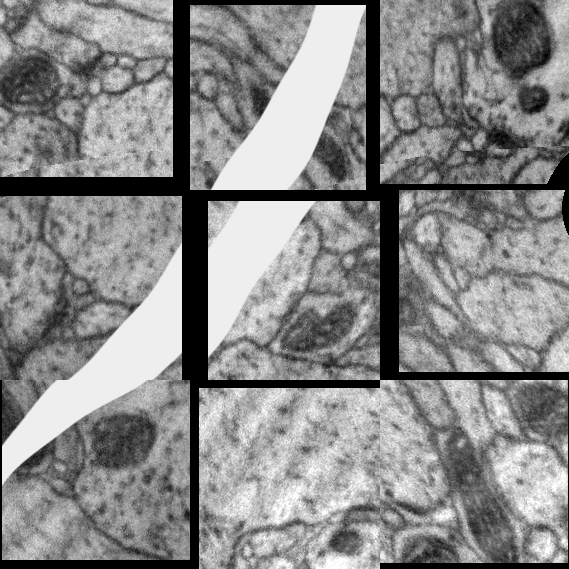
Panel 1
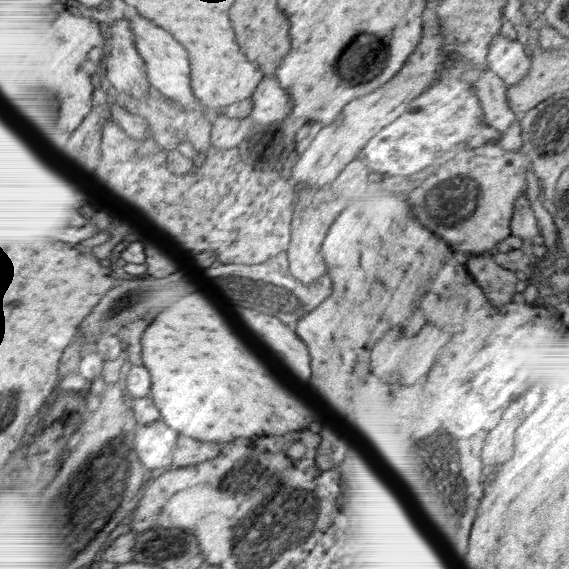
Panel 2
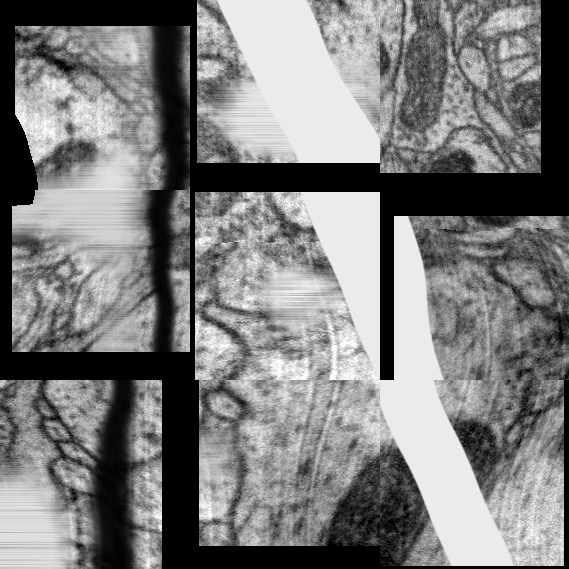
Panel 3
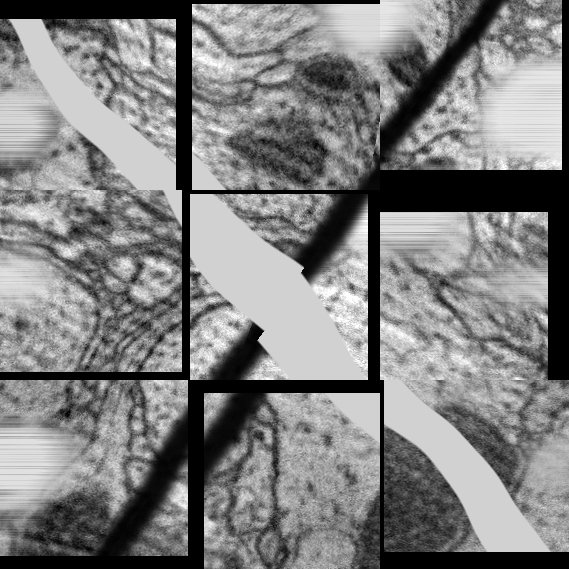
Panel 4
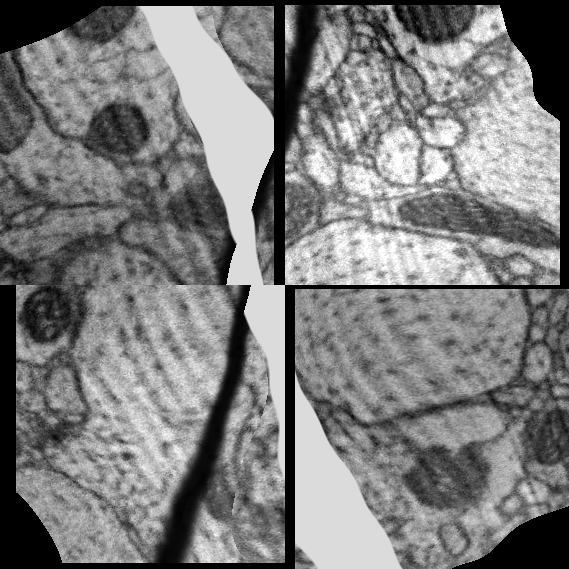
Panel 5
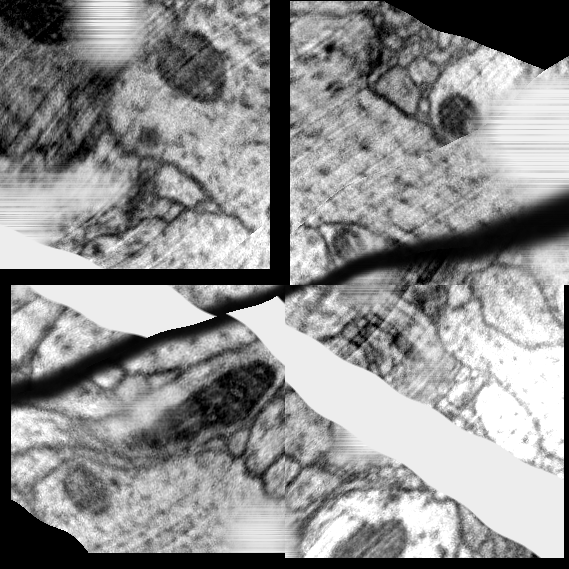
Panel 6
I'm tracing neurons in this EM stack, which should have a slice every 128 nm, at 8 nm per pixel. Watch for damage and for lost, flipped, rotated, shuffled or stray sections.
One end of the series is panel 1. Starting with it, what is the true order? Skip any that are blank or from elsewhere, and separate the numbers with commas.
1, 6, 5, 2, 4, 3

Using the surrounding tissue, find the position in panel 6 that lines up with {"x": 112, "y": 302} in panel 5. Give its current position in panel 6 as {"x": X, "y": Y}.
{"x": 458, "y": 168}

